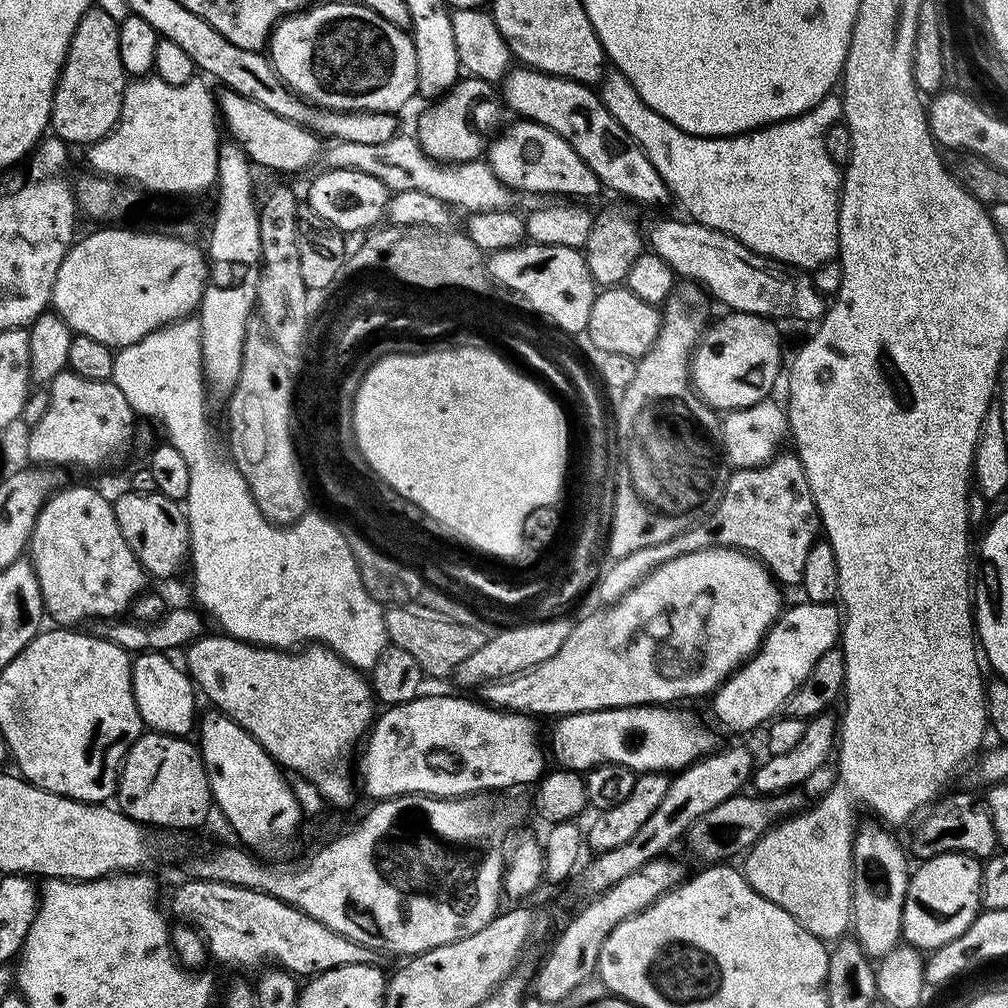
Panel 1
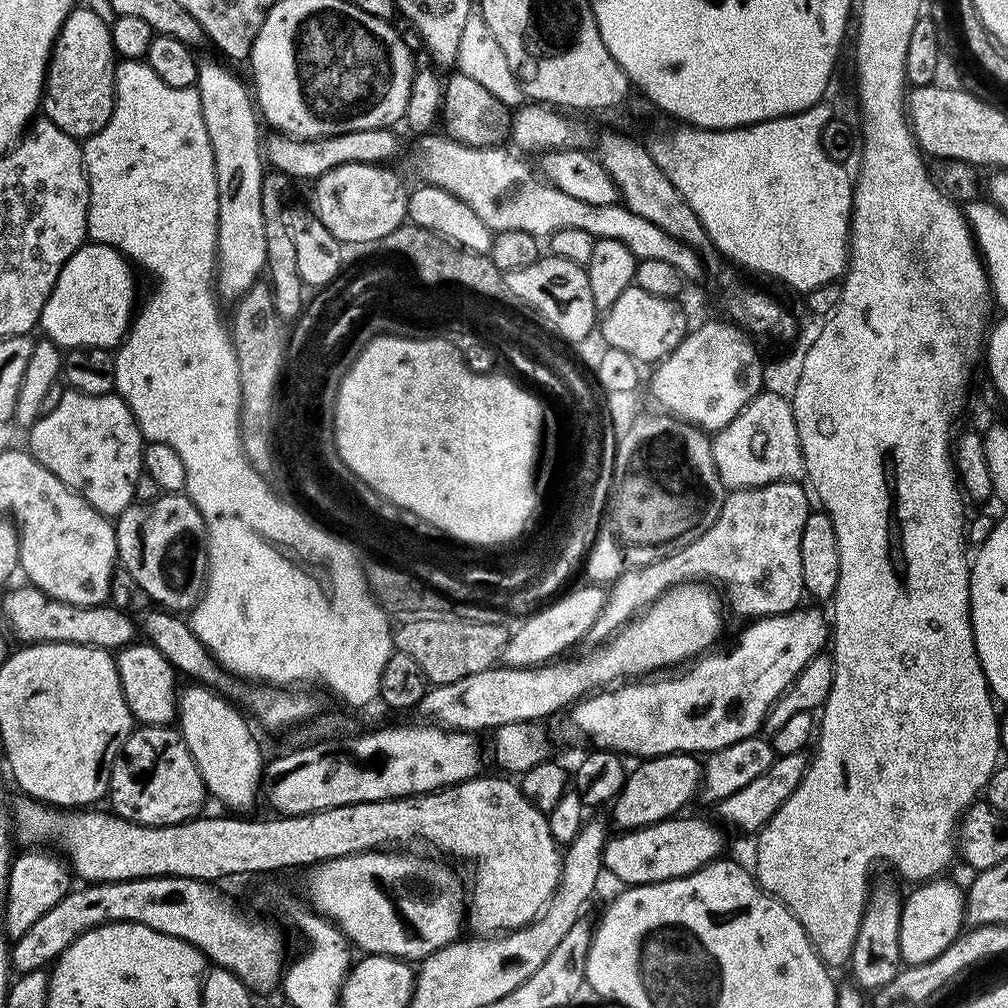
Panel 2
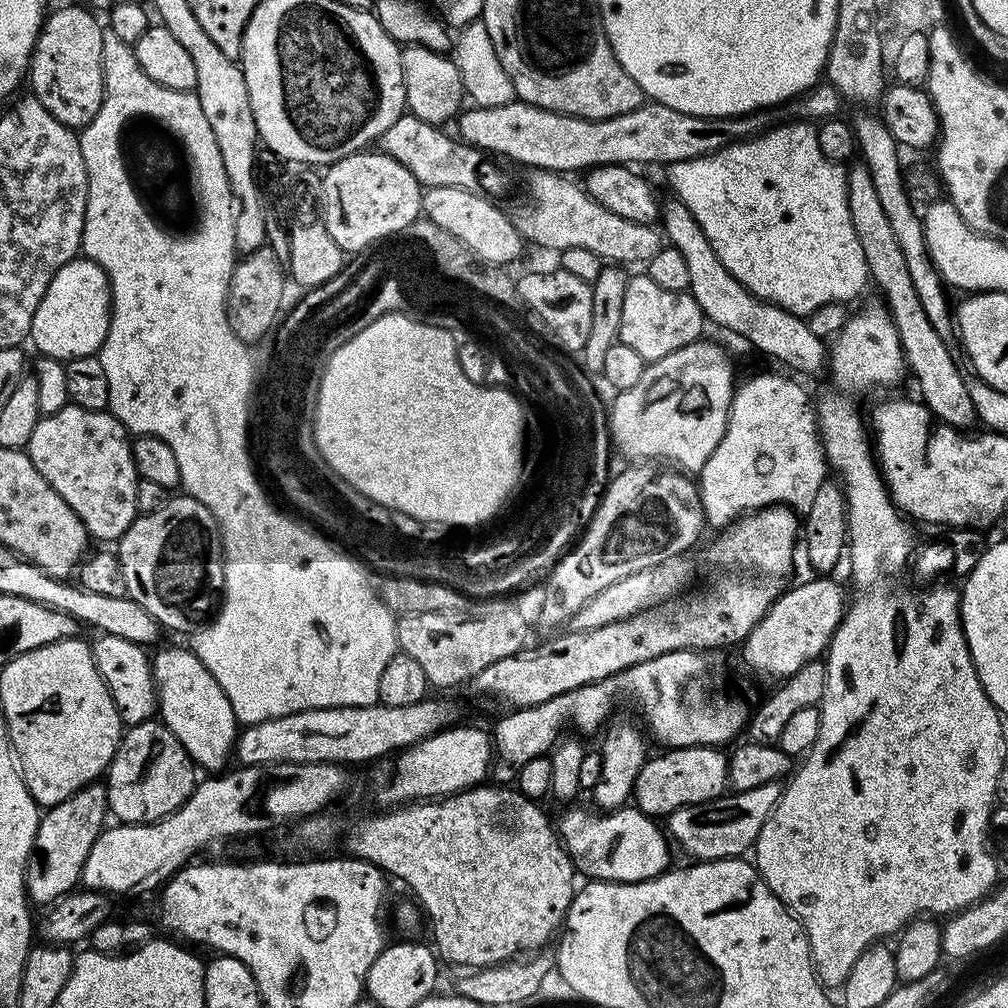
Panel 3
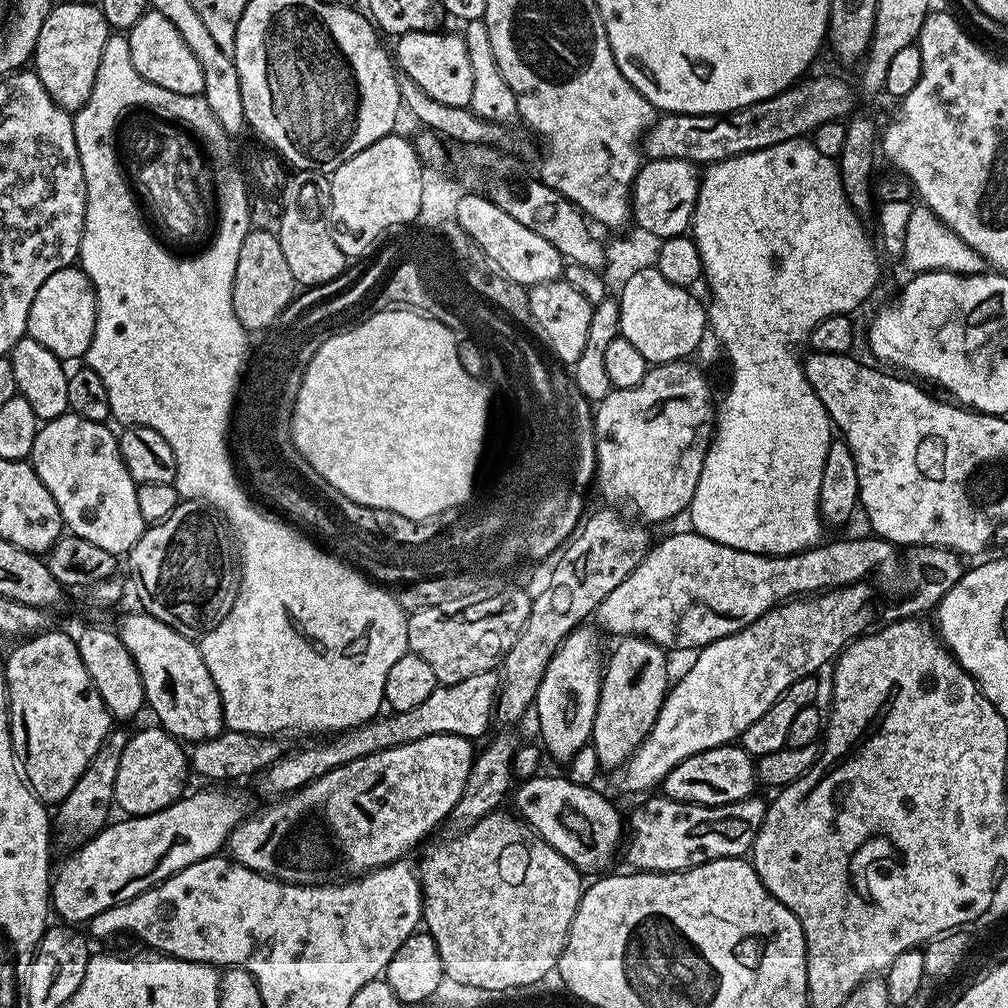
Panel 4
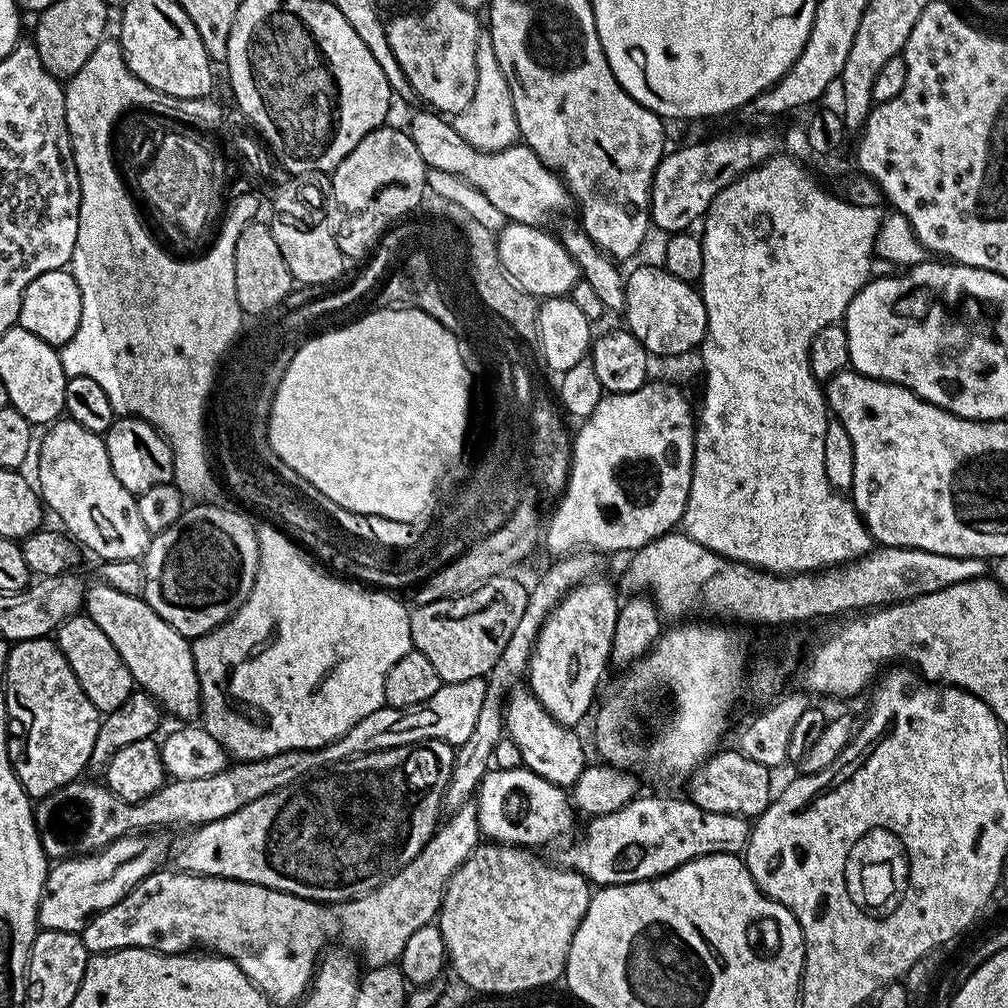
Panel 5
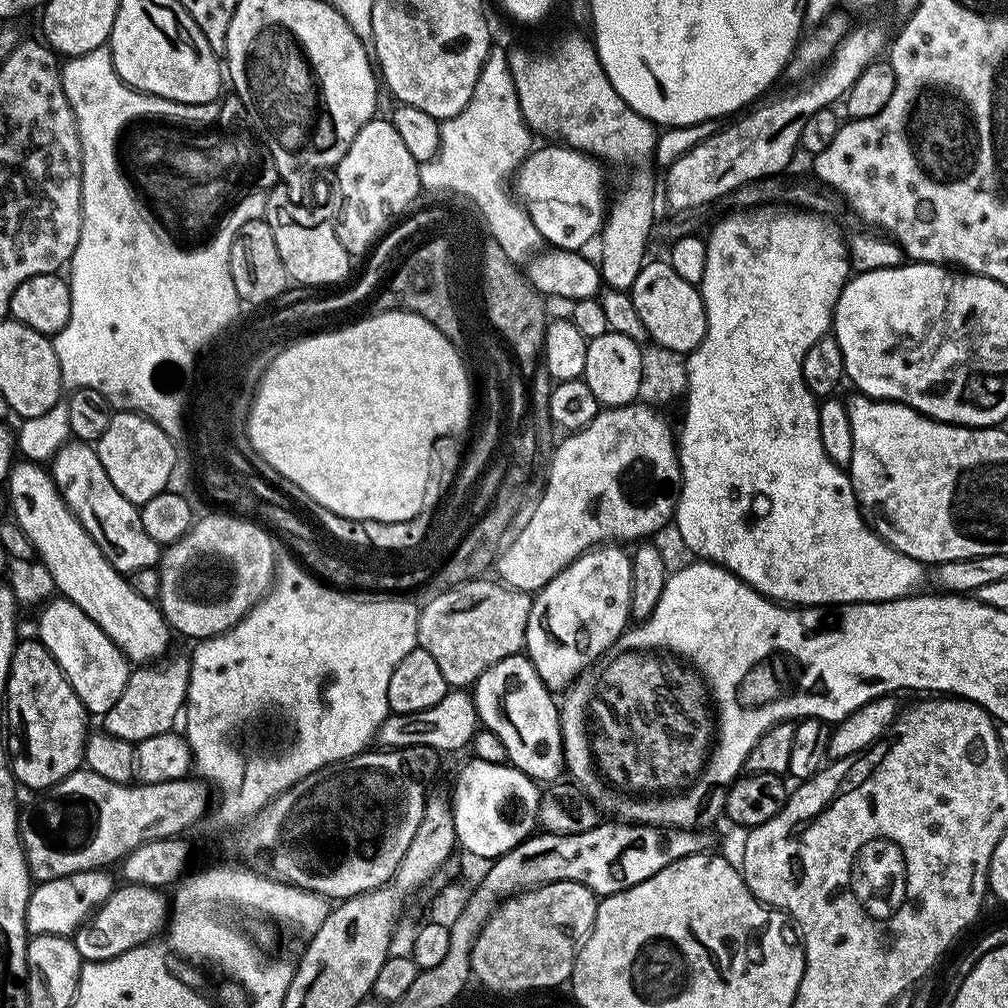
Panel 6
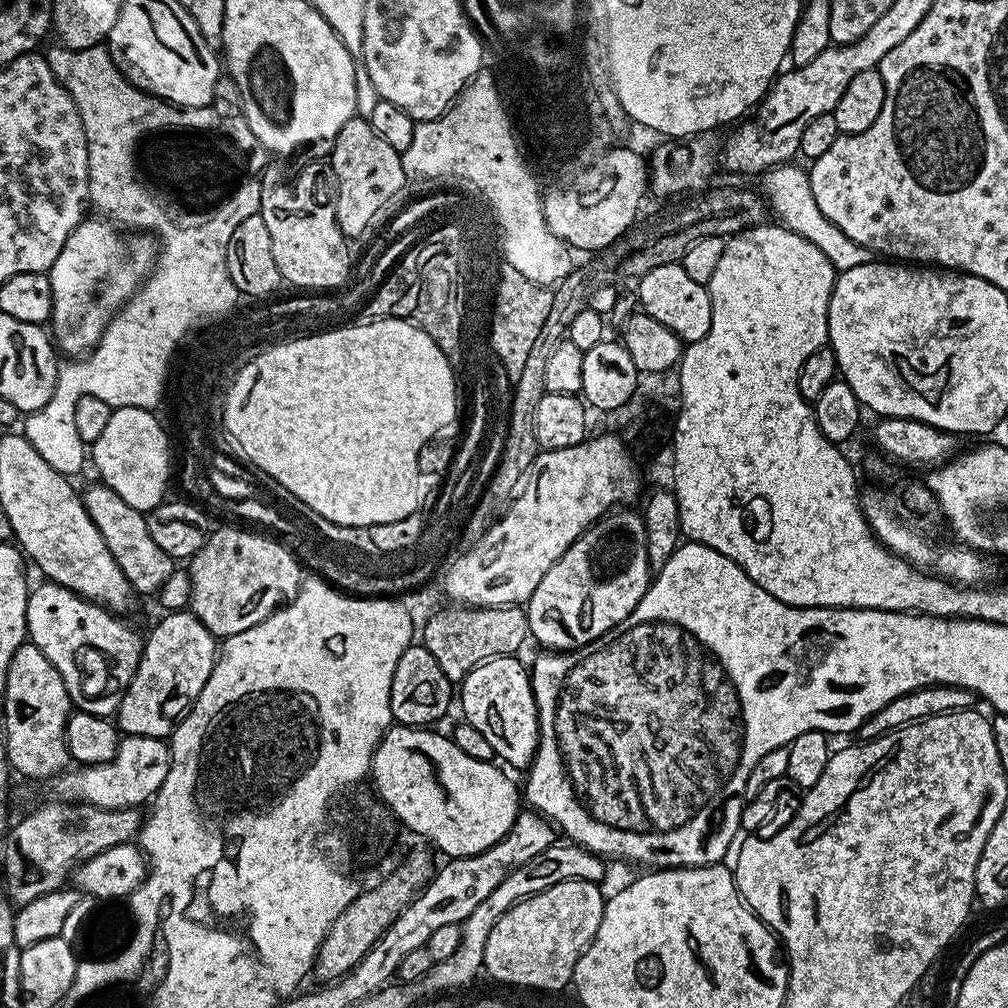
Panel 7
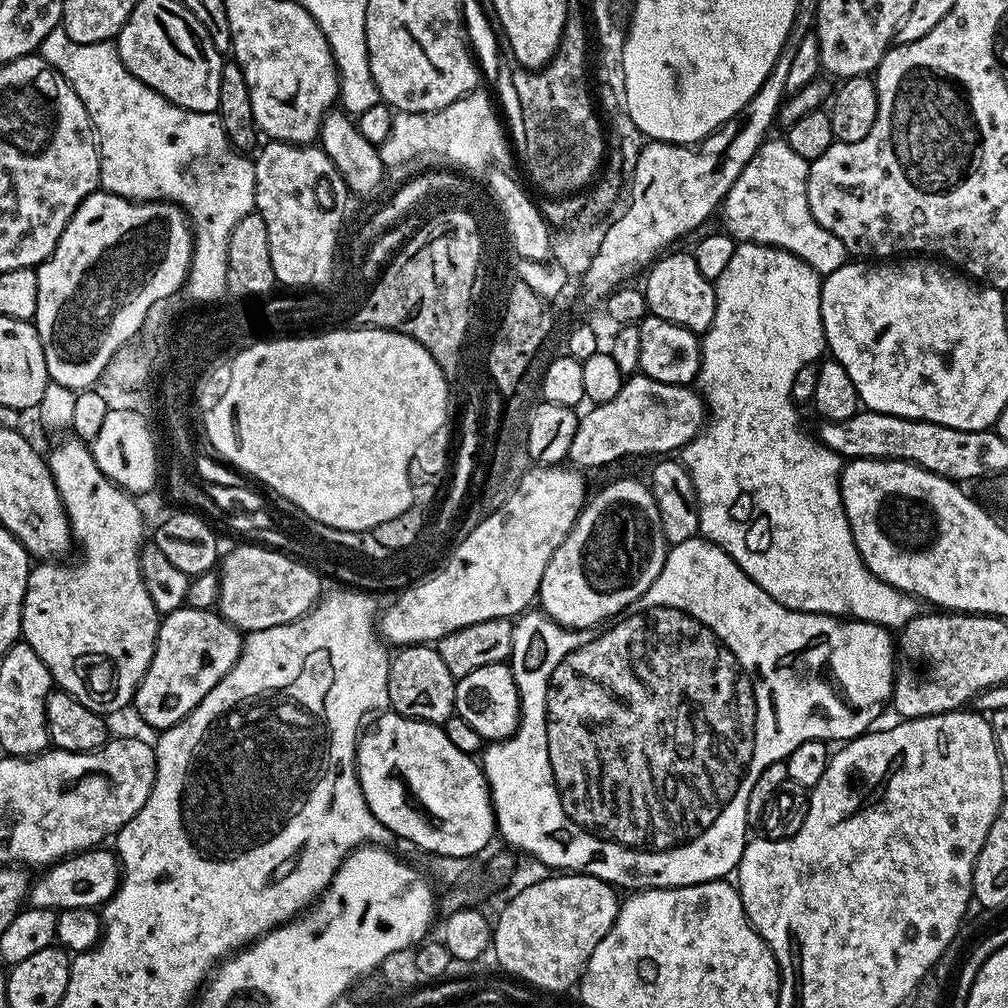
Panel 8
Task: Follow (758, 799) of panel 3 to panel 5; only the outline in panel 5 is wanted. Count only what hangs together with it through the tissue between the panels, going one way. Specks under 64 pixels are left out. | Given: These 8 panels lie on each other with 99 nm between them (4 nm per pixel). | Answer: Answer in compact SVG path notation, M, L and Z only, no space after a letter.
M645 794L613 813L597 815L588 822L584 837L565 850L562 864L596 886L655 880L686 862L715 852L743 853L750 831L745 817L702 810L687 798L675 800L672 796Z

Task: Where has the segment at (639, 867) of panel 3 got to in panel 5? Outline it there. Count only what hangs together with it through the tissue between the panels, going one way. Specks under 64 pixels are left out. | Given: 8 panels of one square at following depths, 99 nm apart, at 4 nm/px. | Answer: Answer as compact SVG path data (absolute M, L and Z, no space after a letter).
M522 766L508 770L489 769L489 772L484 775L484 781L480 783L478 799L475 804L477 816L475 819L478 821L479 831L483 835L485 832L488 835L485 837L493 843L539 848L538 846L564 837L574 828L574 814L576 815L576 812L567 791Z

